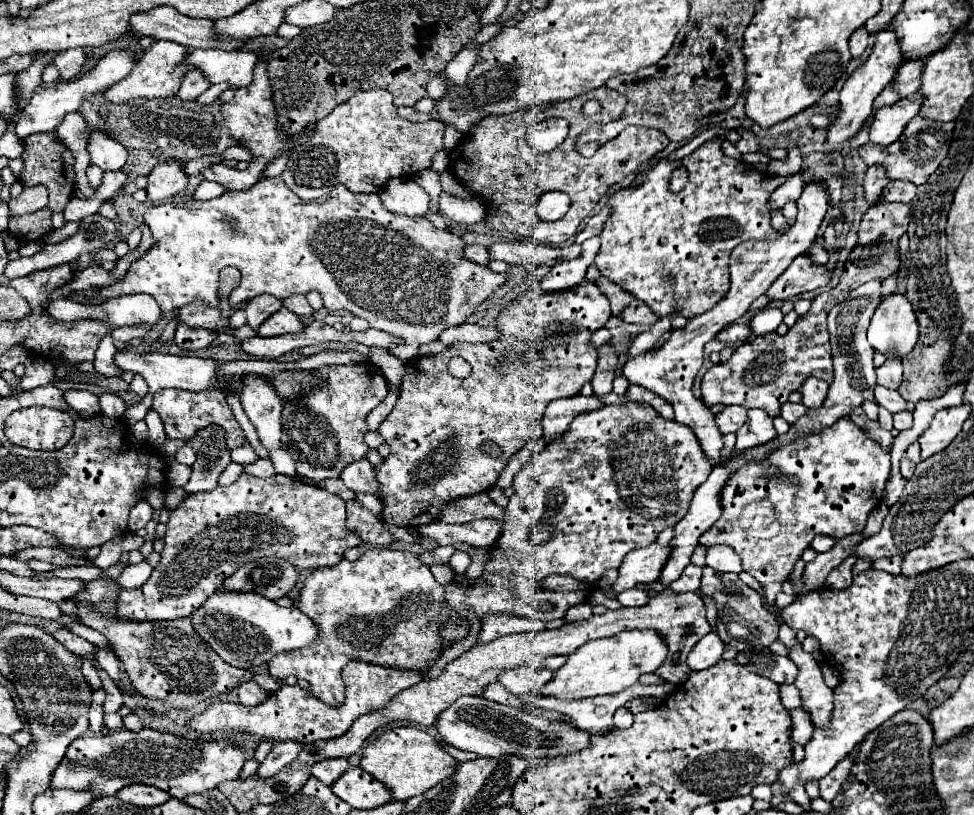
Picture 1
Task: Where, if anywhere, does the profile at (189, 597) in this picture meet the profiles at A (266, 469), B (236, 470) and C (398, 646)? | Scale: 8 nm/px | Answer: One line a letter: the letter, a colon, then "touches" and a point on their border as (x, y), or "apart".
A: touches (257, 476)
B: touches (232, 482)
C: touches (330, 566)

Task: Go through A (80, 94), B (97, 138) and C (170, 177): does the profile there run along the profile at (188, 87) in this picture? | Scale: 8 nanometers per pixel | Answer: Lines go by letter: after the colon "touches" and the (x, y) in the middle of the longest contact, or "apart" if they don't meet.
A: apart
B: apart
C: apart

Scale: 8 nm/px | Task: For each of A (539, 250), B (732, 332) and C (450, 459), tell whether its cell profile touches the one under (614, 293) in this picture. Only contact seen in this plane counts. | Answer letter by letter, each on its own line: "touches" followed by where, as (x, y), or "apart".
A: apart
B: apart
C: touches (604, 295)

